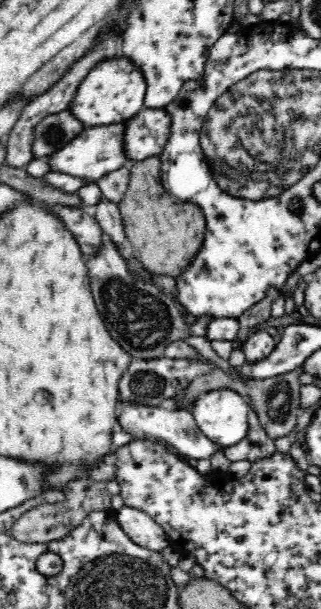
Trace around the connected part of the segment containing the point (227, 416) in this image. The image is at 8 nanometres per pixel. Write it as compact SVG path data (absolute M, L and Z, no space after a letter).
M218 388L201 393L193 402L190 413L194 416L197 426L208 440L221 448L235 446L239 440L247 436L248 431L248 414L250 406L243 396L230 388Z

